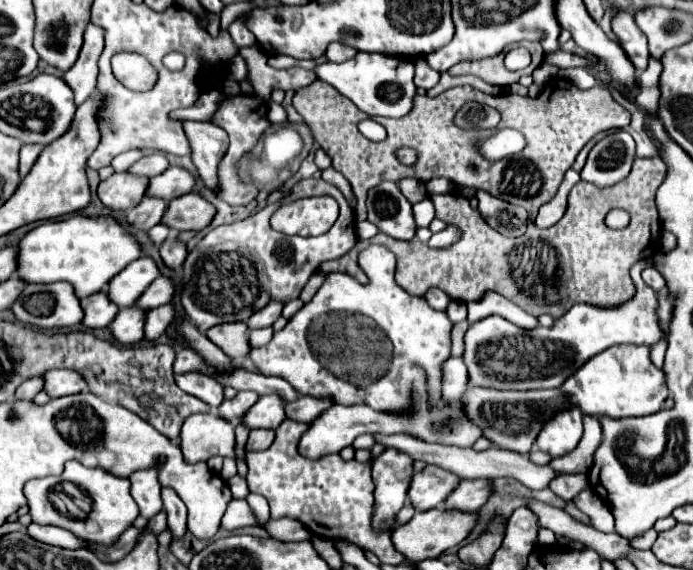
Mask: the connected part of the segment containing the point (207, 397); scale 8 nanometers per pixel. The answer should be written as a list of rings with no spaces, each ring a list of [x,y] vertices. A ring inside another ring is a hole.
[[[188,373],[188,375],[176,375],[176,383],[178,387],[188,395],[194,395],[198,399],[202,399],[204,403],[208,403],[212,409],[218,409],[218,405],[224,401],[224,391],[222,385],[216,383],[214,379],[208,379],[206,375],[196,375],[196,373]]]

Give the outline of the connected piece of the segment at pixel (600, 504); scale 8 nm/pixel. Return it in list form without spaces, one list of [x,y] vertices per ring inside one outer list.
[[[586,489],[586,491],[578,493],[574,497],[574,505],[590,517],[592,527],[596,527],[598,531],[604,531],[604,533],[614,531],[614,517],[612,517],[612,513],[610,513],[608,505],[604,503],[604,499],[600,499],[600,495],[596,495],[594,491]]]

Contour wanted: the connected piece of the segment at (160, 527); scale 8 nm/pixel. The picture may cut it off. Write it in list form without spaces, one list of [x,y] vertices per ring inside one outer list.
[[[160,511],[158,515],[154,515],[154,517],[150,519],[150,523],[148,523],[148,531],[154,533],[154,535],[158,535],[158,533],[164,531],[164,529],[166,529],[166,513]]]

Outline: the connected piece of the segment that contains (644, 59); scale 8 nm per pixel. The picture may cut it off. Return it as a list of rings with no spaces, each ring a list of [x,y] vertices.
[[[616,9],[614,19],[612,19],[612,31],[618,37],[618,43],[628,55],[628,59],[632,61],[632,65],[638,71],[644,71],[650,57],[648,43],[646,43],[646,35],[636,27],[632,13]]]

